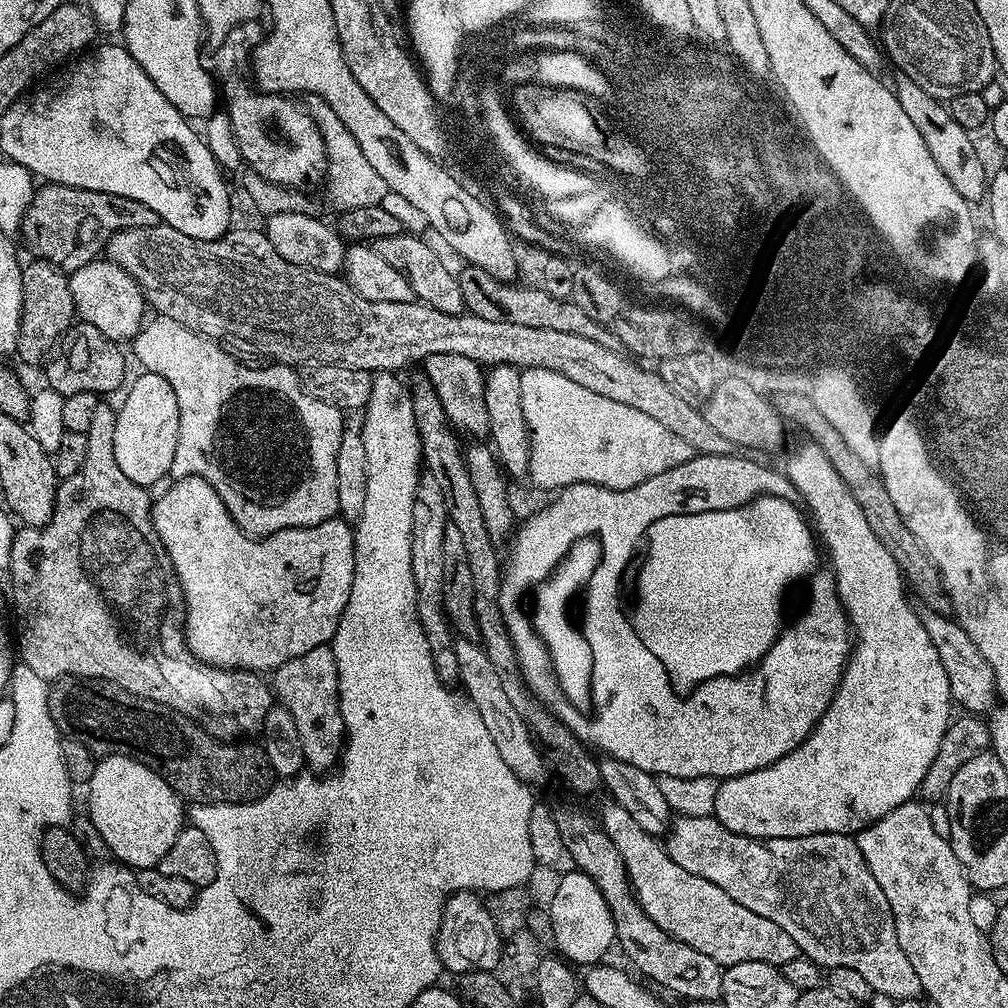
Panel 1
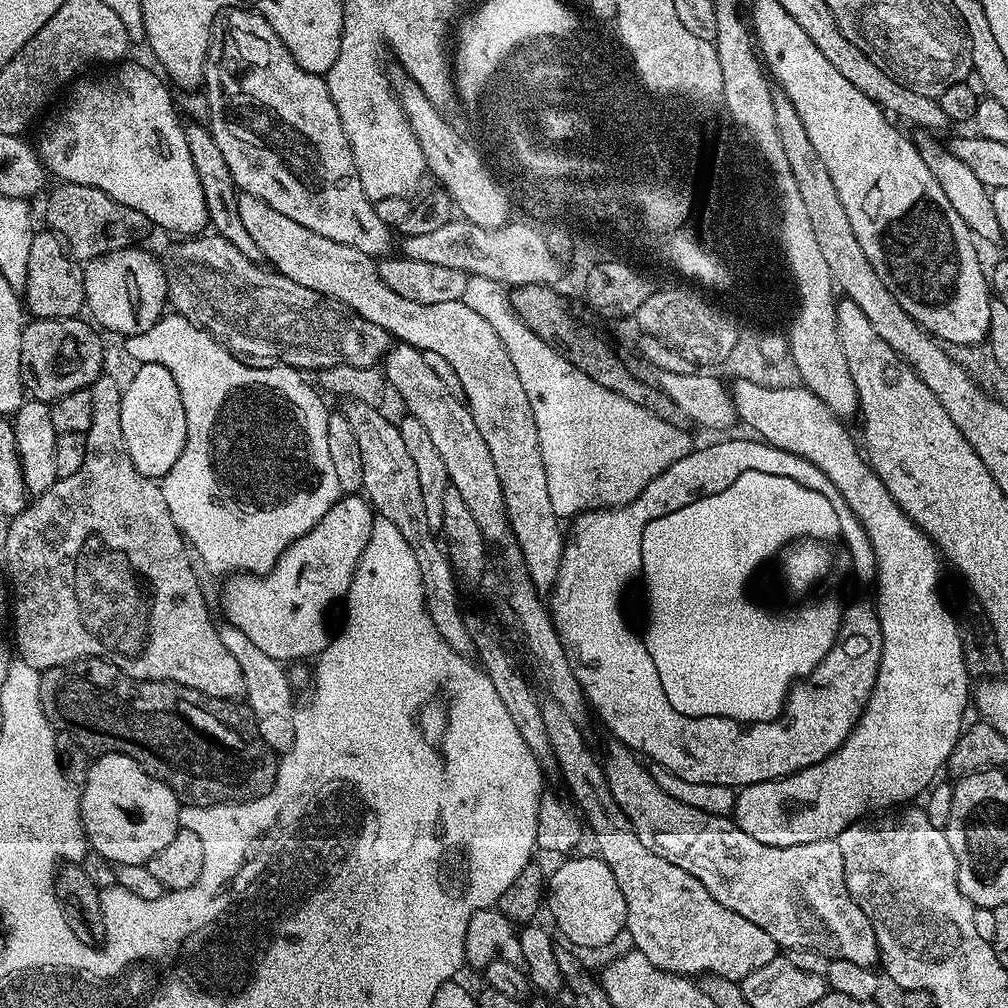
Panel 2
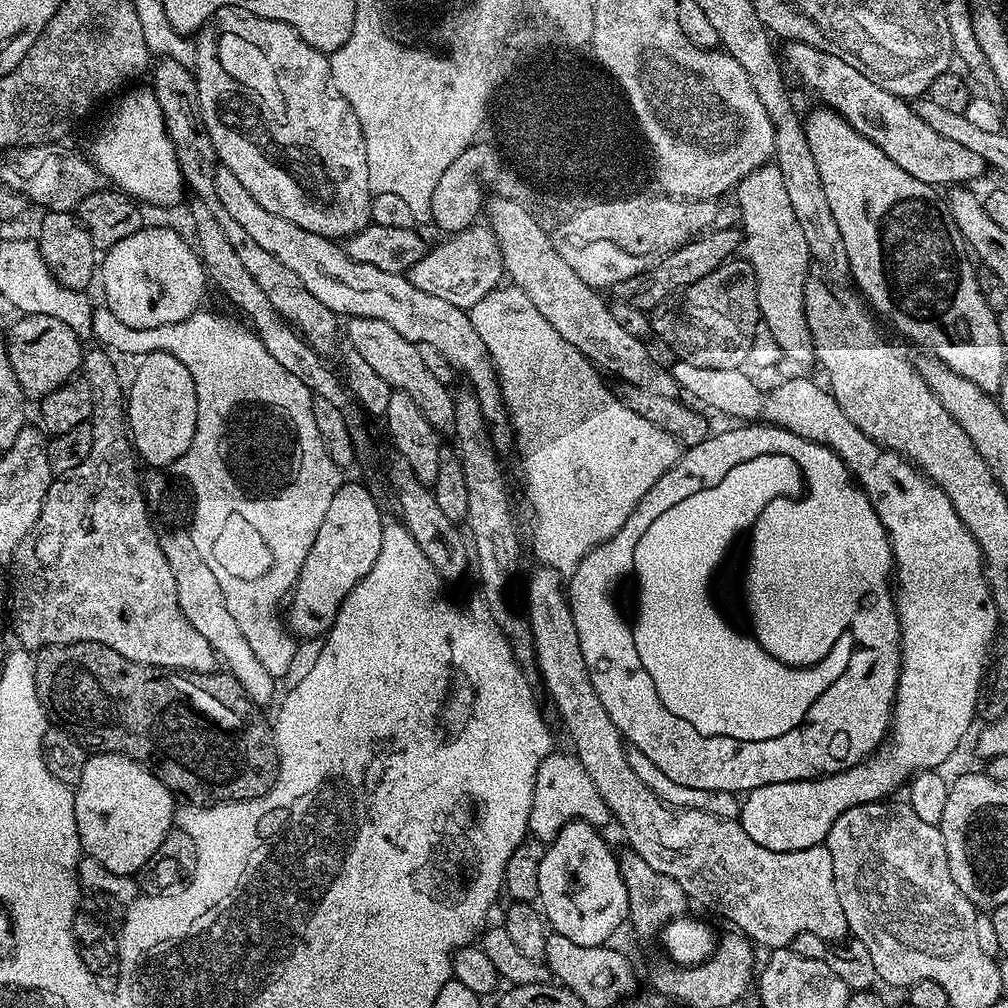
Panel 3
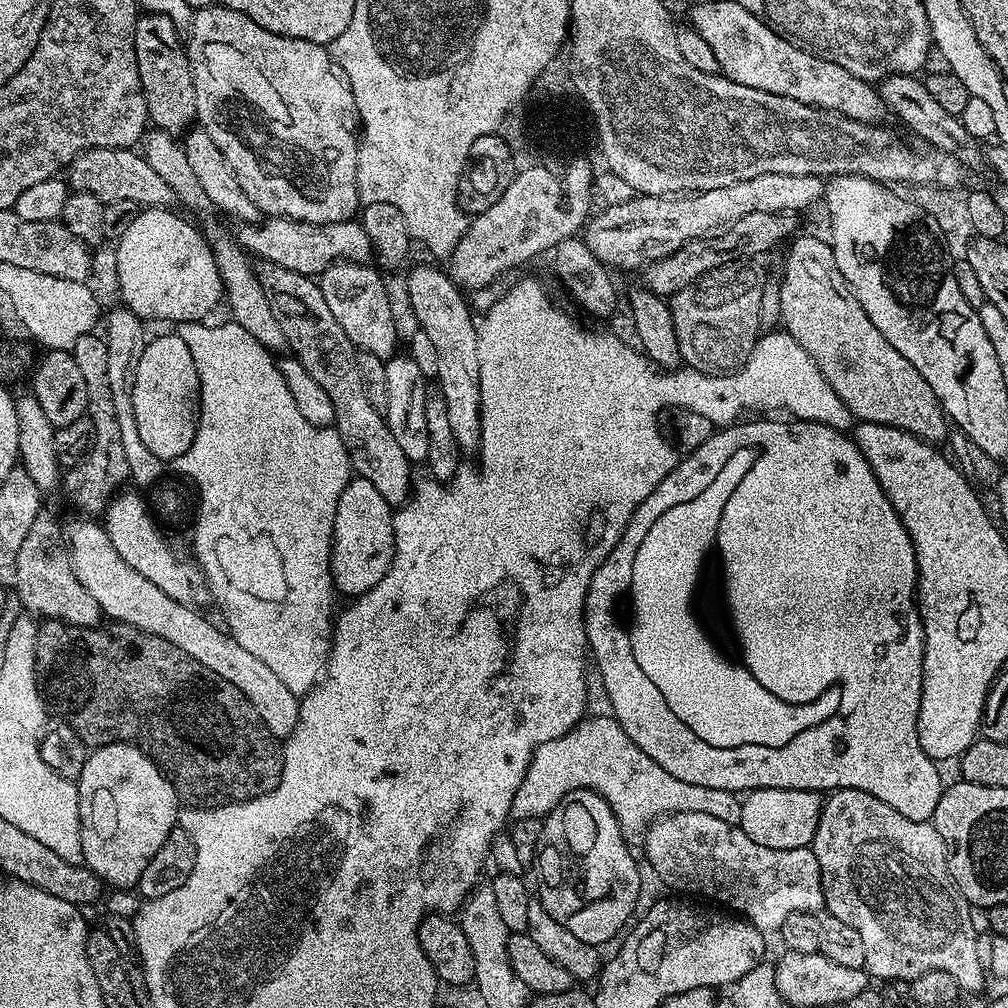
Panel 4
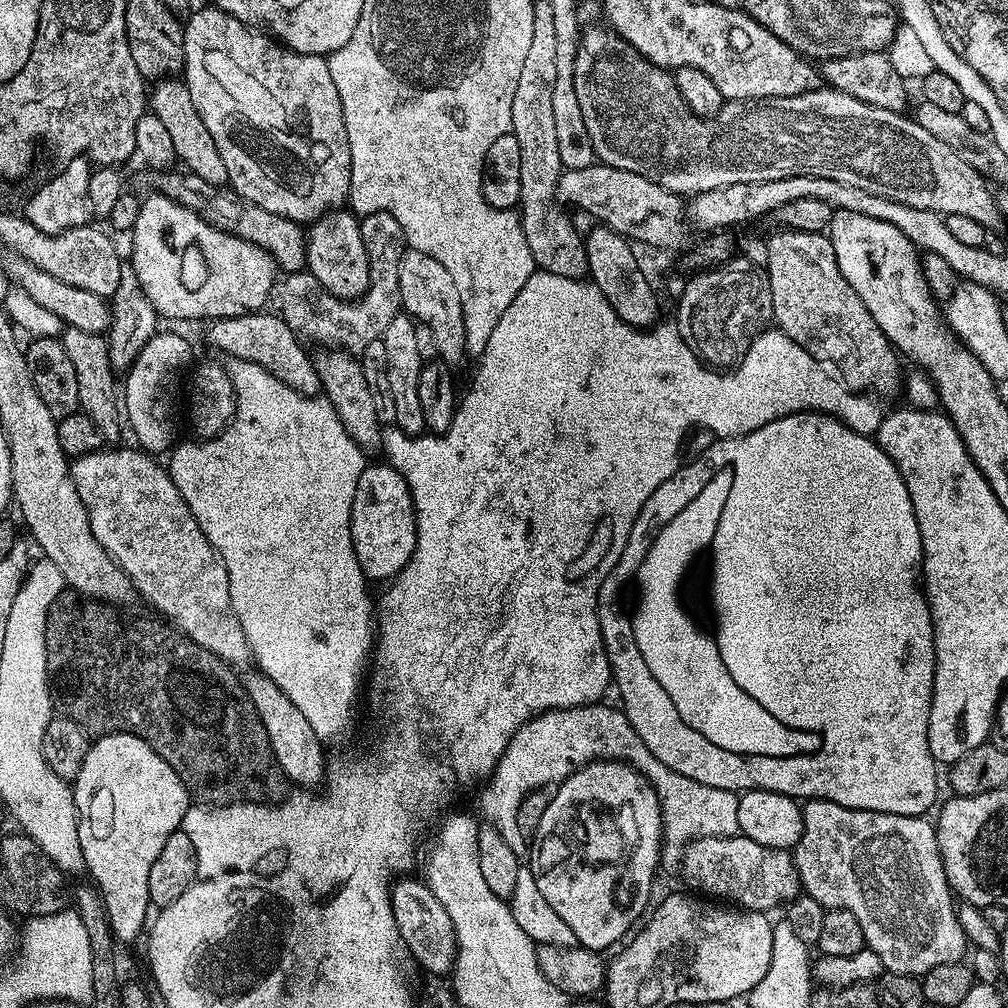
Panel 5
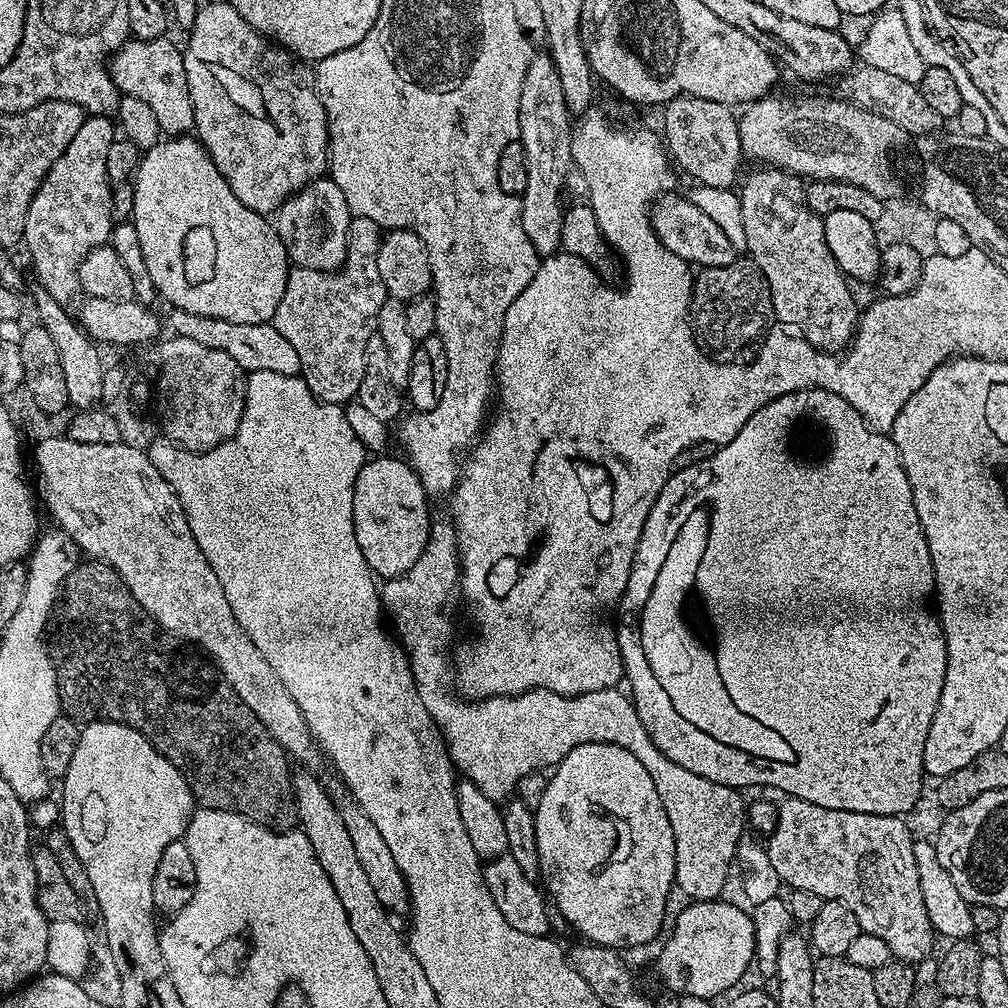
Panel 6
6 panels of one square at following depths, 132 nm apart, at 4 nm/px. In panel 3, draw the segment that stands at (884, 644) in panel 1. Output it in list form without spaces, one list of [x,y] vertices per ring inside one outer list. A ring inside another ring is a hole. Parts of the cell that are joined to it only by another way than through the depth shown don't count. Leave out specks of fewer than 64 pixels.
[[[676,360],[673,365],[670,368],[673,378],[684,392],[688,391],[693,396],[691,399],[697,405],[705,404],[700,406],[705,409],[713,408],[724,416],[733,416],[736,419],[733,421],[736,422],[761,420],[774,424],[777,428],[785,428],[834,450],[834,454],[842,458],[866,498],[870,498],[870,506],[874,506],[874,514],[878,514],[888,541],[892,544],[894,576],[895,579],[900,579],[900,589],[895,589],[894,599],[896,613],[900,616],[902,659],[896,687],[896,706],[892,710],[890,742],[881,744],[871,756],[861,759],[845,772],[830,772],[816,780],[778,782],[756,788],[743,797],[740,806],[738,823],[746,830],[746,834],[750,834],[750,838],[754,838],[754,842],[758,842],[758,846],[766,846],[766,850],[779,852],[806,850],[816,844],[824,844],[830,834],[830,826],[834,826],[834,822],[838,822],[838,818],[846,814],[846,810],[863,804],[887,801],[891,797],[888,795],[895,788],[903,789],[917,772],[939,769],[939,764],[946,763],[955,754],[956,747],[963,742],[972,720],[977,719],[976,703],[980,686],[984,683],[990,649],[997,639],[996,628],[1001,627],[1000,615],[984,571],[984,556],[962,518],[958,518],[954,502],[946,498],[943,490],[901,453],[892,452],[866,438],[866,434],[862,434],[862,430],[858,430],[858,426],[854,426],[854,422],[850,422],[846,414],[842,414],[842,406],[838,406],[823,383],[815,384],[812,380],[796,376],[793,380],[782,381],[769,392],[763,392],[758,385],[752,384],[747,371],[739,368],[695,368],[685,360]]]

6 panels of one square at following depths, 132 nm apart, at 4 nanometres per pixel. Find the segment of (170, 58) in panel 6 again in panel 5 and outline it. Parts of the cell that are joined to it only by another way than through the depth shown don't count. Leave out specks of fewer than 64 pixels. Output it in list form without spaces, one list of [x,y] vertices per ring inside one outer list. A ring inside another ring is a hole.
[[[165,78],[155,81],[150,92],[150,111],[166,126],[174,146],[177,161],[187,171],[198,174],[202,182],[211,184],[228,184],[226,162],[222,162],[222,154],[218,154],[218,146],[214,146],[214,138],[210,138],[210,130],[206,130],[206,122],[202,122],[202,114],[194,107],[194,98],[190,98],[190,90],[183,79]]]

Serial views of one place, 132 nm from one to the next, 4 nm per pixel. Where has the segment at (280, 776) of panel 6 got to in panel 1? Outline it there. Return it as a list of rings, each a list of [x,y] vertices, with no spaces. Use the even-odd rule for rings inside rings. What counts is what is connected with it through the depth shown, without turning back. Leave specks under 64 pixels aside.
[[[66,676],[63,680],[51,681],[48,701],[50,718],[54,718],[61,737],[82,742],[82,746],[86,746],[86,750],[93,752],[97,758],[129,756],[142,762],[142,766],[154,770],[154,774],[162,777],[176,791],[181,801],[189,805],[250,804],[274,787],[274,773],[259,743],[236,742],[228,745],[211,736],[189,716],[178,714],[158,702],[138,698],[130,694],[130,690],[122,690],[122,686],[108,680],[81,680],[75,676]]]

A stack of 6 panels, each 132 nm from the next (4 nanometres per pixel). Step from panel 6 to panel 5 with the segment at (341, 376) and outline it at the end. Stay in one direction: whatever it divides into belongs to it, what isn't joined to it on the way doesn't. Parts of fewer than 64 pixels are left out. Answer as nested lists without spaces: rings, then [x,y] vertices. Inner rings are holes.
[[[371,212],[363,217],[360,220],[360,233],[366,246],[370,282],[367,290],[355,300],[339,300],[337,296],[330,295],[304,270],[287,273],[278,284],[278,315],[286,321],[292,332],[305,341],[329,340],[333,349],[353,354],[364,352],[370,342],[381,339],[390,321],[401,315],[398,262],[406,250],[402,226],[398,226],[398,218],[389,212]]]

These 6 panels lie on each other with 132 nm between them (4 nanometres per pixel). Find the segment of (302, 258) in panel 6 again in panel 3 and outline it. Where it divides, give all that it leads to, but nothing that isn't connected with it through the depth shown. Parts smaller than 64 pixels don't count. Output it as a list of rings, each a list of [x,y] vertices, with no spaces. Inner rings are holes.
[[[351,317],[346,324],[346,340],[349,340],[351,351],[362,354],[362,359],[376,371],[379,376],[397,392],[410,394],[414,398],[418,410],[426,414],[426,422],[436,427],[437,432],[444,434],[453,427],[454,406],[456,405],[449,385],[438,382],[434,375],[422,362],[416,345],[410,343],[398,330],[391,328],[387,322],[378,322],[378,318]]]

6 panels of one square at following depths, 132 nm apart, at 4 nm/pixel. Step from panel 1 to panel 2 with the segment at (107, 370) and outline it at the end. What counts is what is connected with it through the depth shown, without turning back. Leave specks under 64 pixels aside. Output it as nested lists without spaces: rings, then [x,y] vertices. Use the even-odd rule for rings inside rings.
[[[84,318],[29,319],[22,329],[22,378],[27,395],[34,400],[51,402],[62,398],[62,394],[70,394],[70,390],[91,388],[104,370],[101,337],[101,333]]]

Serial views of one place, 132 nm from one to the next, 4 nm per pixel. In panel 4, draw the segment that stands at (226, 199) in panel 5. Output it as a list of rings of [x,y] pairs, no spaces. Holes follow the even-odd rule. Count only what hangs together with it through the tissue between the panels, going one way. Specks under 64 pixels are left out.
[[[91,148],[78,154],[66,169],[66,180],[75,191],[94,194],[103,204],[134,202],[144,208],[159,208],[173,203],[170,186],[144,160],[139,151],[131,148]],[[273,216],[254,224],[241,223],[238,228],[240,229],[235,229],[234,232],[236,242],[245,252],[261,260],[274,262],[278,266],[286,266],[286,270],[294,270],[294,274],[303,276],[319,277],[321,272],[325,272],[340,260],[367,264],[374,256],[370,234],[356,218],[315,224],[287,220],[285,216]]]

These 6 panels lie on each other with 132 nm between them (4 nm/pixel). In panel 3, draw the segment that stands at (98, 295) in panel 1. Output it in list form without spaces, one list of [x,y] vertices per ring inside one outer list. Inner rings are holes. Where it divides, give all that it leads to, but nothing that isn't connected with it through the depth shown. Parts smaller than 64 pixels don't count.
[[[145,226],[103,253],[98,264],[98,284],[100,280],[100,288],[104,291],[103,303],[118,317],[118,322],[146,330],[150,326],[182,322],[196,313],[203,305],[200,303],[204,300],[204,291],[210,288],[210,281],[199,251],[189,241],[188,244],[172,228]]]

